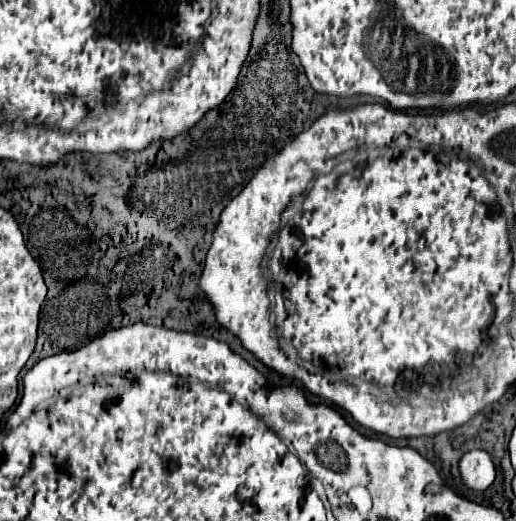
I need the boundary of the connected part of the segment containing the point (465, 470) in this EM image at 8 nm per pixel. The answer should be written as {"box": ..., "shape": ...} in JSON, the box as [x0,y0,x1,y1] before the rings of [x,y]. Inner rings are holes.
{"box":[460,450,496,492],"shape":[[[472,450],[464,454],[464,458],[460,460],[460,474],[468,488],[478,492],[486,490],[496,478],[492,456],[486,450]]]}

